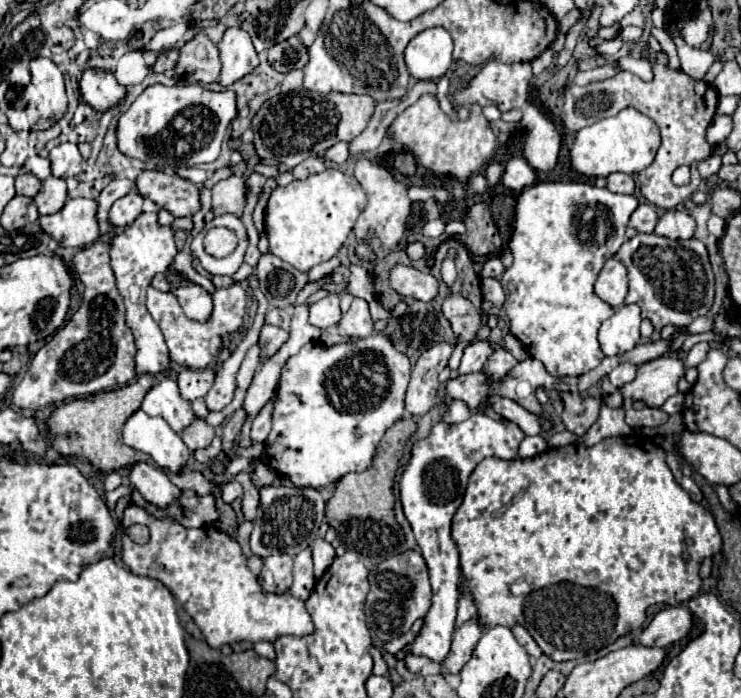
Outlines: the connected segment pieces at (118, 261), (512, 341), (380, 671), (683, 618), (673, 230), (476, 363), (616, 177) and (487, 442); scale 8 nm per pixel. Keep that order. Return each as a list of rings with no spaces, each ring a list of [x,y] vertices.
[[[140,214],[138,220],[124,230],[124,234],[120,234],[112,240],[112,248],[110,248],[112,270],[114,270],[114,276],[118,282],[118,290],[126,304],[126,324],[132,330],[132,334],[136,338],[136,346],[138,346],[138,354],[136,354],[136,372],[138,374],[158,374],[158,372],[166,370],[166,366],[170,362],[162,332],[160,332],[158,324],[152,320],[150,312],[146,310],[146,290],[148,290],[154,274],[160,270],[158,268],[160,260],[156,258],[156,254],[160,252],[160,242],[164,242],[164,246],[166,246],[164,262],[166,262],[166,270],[168,270],[178,252],[178,248],[174,244],[174,232],[168,226],[160,226],[156,214]]]
[[[508,334],[506,338],[504,338],[504,346],[510,350],[510,354],[516,358],[516,360],[520,360],[520,358],[526,358],[528,354],[526,354],[526,350],[524,350],[524,346],[512,336],[512,334]]]
[[[370,648],[370,654],[372,654],[372,658],[374,658],[374,674],[376,674],[376,676],[386,676],[390,670],[388,670],[388,664],[386,664],[386,660],[382,658],[380,650],[378,650],[378,648]]]
[[[684,604],[660,610],[654,620],[640,634],[640,644],[644,646],[668,646],[682,640],[694,626],[692,610]]]
[[[668,210],[660,216],[654,232],[664,238],[686,240],[686,238],[692,238],[694,228],[696,228],[696,222],[686,210]]]
[[[486,340],[484,342],[474,342],[474,344],[466,346],[462,362],[460,362],[460,368],[458,368],[458,374],[480,372],[482,366],[486,364],[486,358],[488,358],[490,352],[492,352],[492,348],[490,348],[490,344]]]
[[[610,174],[606,178],[606,188],[610,192],[622,192],[622,194],[634,194],[634,178],[630,174]]]
[[[472,414],[466,422],[460,424],[436,422],[430,436],[426,440],[416,442],[416,446],[412,448],[408,468],[400,478],[400,500],[416,536],[416,542],[422,550],[422,556],[426,560],[434,592],[430,612],[424,618],[424,628],[418,634],[418,638],[406,648],[416,656],[426,656],[442,666],[452,646],[452,636],[456,628],[456,606],[460,596],[460,562],[456,542],[450,534],[450,522],[454,512],[462,504],[468,476],[472,474],[476,464],[488,456],[514,460],[522,438],[524,432],[512,422],[496,422],[490,416]]]

